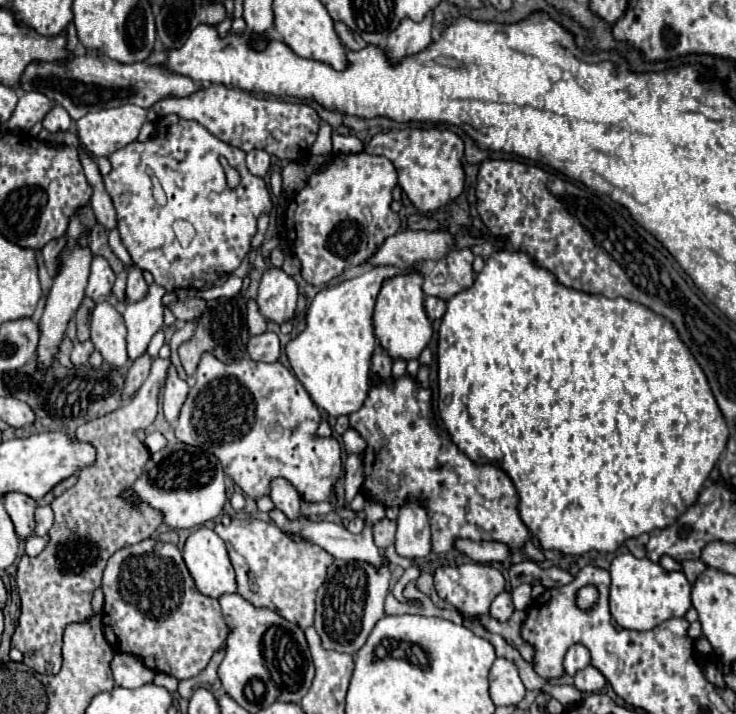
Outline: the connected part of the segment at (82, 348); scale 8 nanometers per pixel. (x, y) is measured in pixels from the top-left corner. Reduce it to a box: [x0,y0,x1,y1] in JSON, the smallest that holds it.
[72,340,94,366]

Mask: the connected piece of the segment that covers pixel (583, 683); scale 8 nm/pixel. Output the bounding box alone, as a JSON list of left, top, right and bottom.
[574,666,606,694]

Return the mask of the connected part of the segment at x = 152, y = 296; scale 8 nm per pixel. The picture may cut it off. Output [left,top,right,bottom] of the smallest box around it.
[124,284,166,360]

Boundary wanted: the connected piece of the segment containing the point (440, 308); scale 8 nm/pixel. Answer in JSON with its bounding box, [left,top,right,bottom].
[424,296,446,320]

